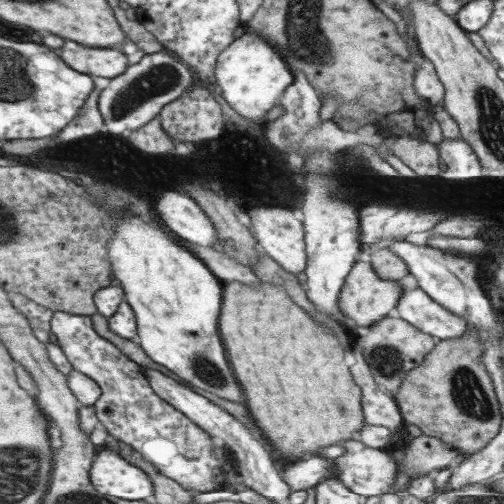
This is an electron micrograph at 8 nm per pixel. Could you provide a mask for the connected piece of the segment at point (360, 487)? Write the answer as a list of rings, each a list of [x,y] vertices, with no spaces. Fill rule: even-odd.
[[[343,441],[340,445],[345,452],[334,459],[337,468],[336,477],[349,491],[358,494],[361,498],[367,498],[396,490],[393,486],[396,464],[391,456],[379,449],[365,446],[361,441]]]

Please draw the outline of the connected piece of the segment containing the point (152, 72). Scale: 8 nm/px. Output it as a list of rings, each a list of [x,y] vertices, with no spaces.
[[[167,50],[143,55],[125,72],[108,79],[108,83],[99,91],[97,110],[103,120],[103,129],[107,129],[109,134],[121,134],[123,130],[132,131],[143,126],[159,114],[164,104],[185,96],[196,81],[196,75]]]

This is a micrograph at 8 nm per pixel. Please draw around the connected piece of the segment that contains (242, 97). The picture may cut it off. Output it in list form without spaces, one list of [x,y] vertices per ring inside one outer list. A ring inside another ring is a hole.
[[[251,32],[244,33],[217,56],[216,68],[213,69],[215,86],[219,88],[221,98],[250,125],[258,125],[257,118],[263,118],[291,84],[288,64],[264,39]]]

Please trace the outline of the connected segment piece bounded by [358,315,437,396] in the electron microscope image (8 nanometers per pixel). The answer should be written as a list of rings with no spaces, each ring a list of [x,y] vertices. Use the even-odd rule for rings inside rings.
[[[396,315],[383,318],[381,321],[366,327],[366,330],[367,334],[358,339],[361,356],[369,366],[371,377],[385,392],[392,396],[397,394],[403,385],[408,370],[419,365],[424,360],[425,355],[431,352],[437,343],[433,336],[417,330],[417,327],[405,322],[404,319],[398,318]]]

